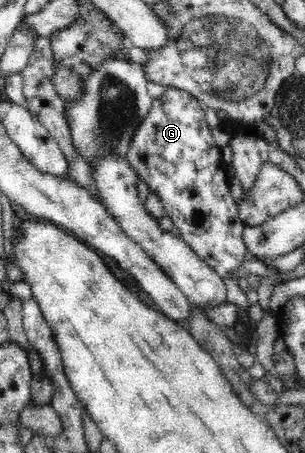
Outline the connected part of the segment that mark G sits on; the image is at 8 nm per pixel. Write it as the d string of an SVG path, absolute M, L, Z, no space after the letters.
M167 87L162 96L153 100L147 117L137 128L126 159L131 163L131 168L135 170L139 180L149 187L149 192L155 192L161 198L167 215L181 231L183 242L223 278L228 302L248 310L250 304L247 301L247 293L243 293L238 280L231 277L231 273L246 259L245 225L239 215L238 205L231 197L231 175L222 162L221 148L215 144L211 129L205 120L204 108L199 99L182 89Z

